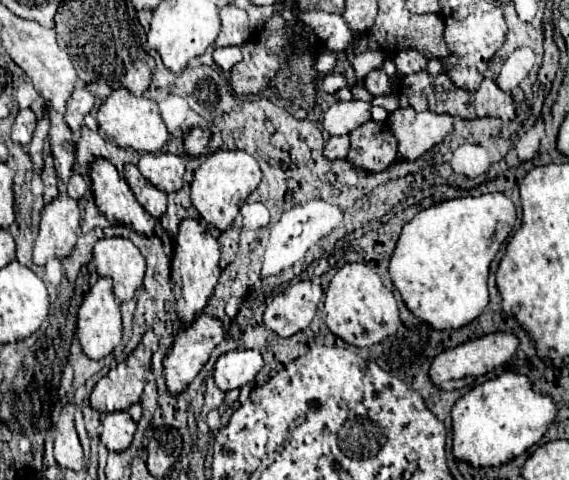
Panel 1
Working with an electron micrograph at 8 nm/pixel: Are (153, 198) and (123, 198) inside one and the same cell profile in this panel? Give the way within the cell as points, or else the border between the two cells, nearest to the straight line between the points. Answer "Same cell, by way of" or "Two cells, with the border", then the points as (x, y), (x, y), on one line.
Two cells, with the border (123, 176), (127, 185), (129, 185), (129, 189), (137, 198), (137, 201), (145, 208), (145, 211), (159, 220)

